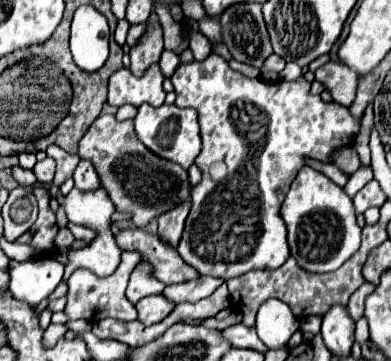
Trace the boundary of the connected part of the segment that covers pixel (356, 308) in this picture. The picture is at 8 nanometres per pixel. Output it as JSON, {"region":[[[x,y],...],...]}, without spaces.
{"region":[[[365,281],[349,299],[349,315],[353,321],[359,321],[363,317],[363,303],[365,303],[365,297],[375,289],[375,285],[371,285],[369,281]]]}

